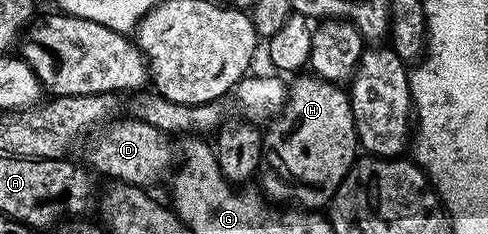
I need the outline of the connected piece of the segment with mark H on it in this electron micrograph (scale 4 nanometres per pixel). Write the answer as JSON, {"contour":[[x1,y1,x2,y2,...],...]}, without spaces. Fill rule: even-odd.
{"contour":[[306,77,299,78,295,83,290,83,287,86,287,100,283,104,283,109,270,123,269,129,271,131,265,134,271,166,264,165,262,167,263,186,261,185,261,190,272,203,287,202,283,204,290,204,295,208,315,212,330,203,341,184,341,180,345,180,345,176,355,165,361,147,357,128,353,124,353,108,348,91,342,85,326,82,323,78]]}

